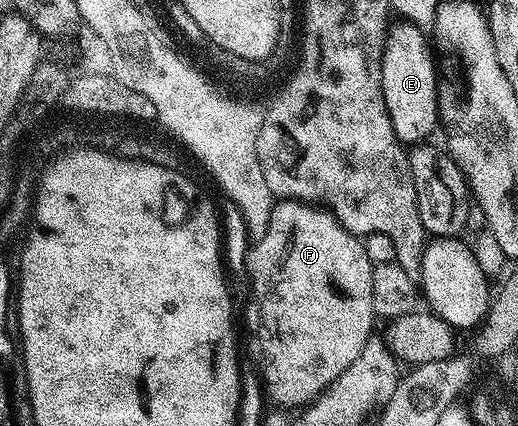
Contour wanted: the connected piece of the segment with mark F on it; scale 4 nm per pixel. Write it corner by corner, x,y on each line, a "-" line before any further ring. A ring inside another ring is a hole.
293,197
282,199
282,203
274,202
267,233
248,248
247,271
253,274
253,295
261,314
261,351
269,358
263,387
268,398
270,395
278,399
278,404
293,409
312,403
363,353
363,345
374,334
371,277
375,264
367,257
364,242
352,235
331,210

